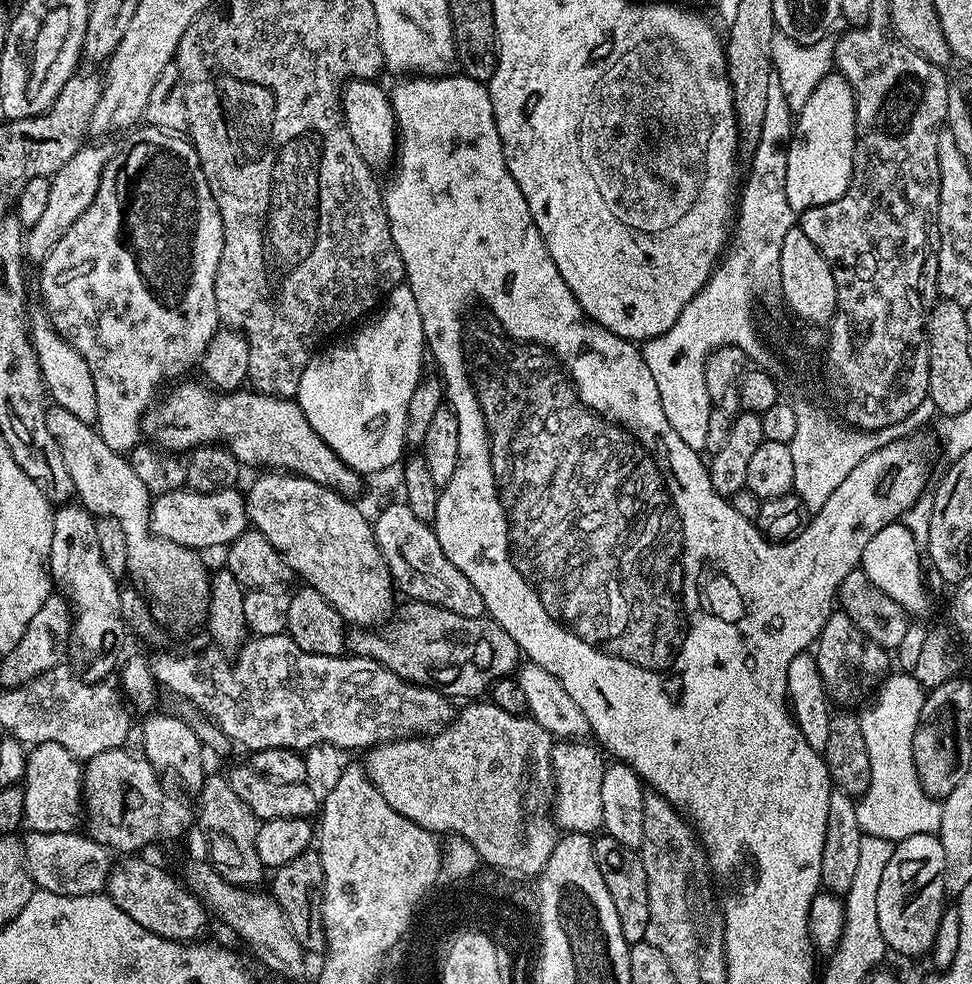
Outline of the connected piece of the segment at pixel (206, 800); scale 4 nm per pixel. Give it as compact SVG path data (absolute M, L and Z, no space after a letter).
M205 775L204 784L198 793L198 826L204 831L204 840L208 843L208 856L213 868L218 875L226 878L226 882L237 884L240 888L255 889L256 884L263 876L266 869L262 858L258 858L258 830L261 821L257 820L254 810L234 794L234 786L230 786L227 775Z

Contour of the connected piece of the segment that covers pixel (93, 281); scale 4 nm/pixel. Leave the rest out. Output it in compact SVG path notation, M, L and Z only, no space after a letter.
M140 126L131 133L132 137L121 148L113 151L106 170L102 170L102 182L98 182L98 194L94 194L94 202L86 206L82 218L62 234L62 242L50 250L43 264L39 265L40 296L44 299L46 309L54 330L74 349L83 352L87 366L94 378L97 394L96 424L104 428L124 428L124 444L128 448L142 440L142 425L144 413L152 407L157 399L156 391L167 380L179 381L191 368L195 369L204 357L210 338L221 327L220 315L216 309L214 282L221 275L218 270L218 258L222 258L222 218L218 214L218 206L214 202L214 194L210 194L210 182L206 182L206 174L200 165L198 154L191 143L183 135L162 132L158 128Z

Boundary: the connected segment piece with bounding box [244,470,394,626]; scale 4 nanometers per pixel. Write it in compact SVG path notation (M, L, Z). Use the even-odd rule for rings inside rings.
M264 470L259 473L260 476L253 482L249 488L246 488L244 505L248 511L248 522L251 527L260 531L263 536L270 542L270 546L274 546L274 550L280 552L281 558L291 566L293 573L297 577L300 576L307 587L318 590L318 594L322 594L322 598L326 598L326 602L330 602L330 606L334 606L334 610L338 610L338 614L342 619L352 626L379 626L389 619L394 612L394 603L392 604L392 592L394 593L394 585L392 575L386 566L386 558L382 558L382 550L378 550L378 542L376 541L376 529L371 519L364 517L362 509L356 505L349 497L339 496L334 490L330 490L326 486L322 486L318 482L310 482L310 478L302 478L295 476L293 472L281 472L279 470Z

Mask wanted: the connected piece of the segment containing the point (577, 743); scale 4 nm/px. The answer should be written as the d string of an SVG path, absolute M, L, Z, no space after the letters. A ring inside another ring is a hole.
M557 739L552 745L552 777L556 783L556 795L552 802L551 815L554 817L557 829L564 832L586 832L596 834L603 829L602 818L602 778L606 767L606 756L595 743L587 744L587 739L566 740Z

